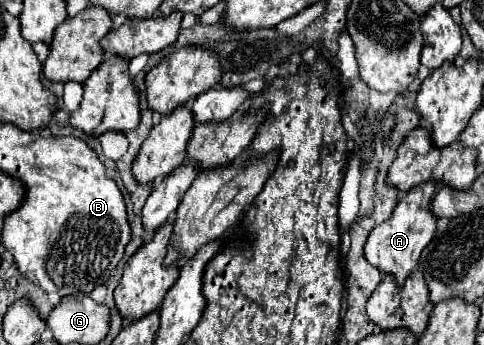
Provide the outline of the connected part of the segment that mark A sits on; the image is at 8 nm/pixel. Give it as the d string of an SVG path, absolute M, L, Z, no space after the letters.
M423 182L415 188L411 188L407 194L403 194L397 202L397 206L393 208L393 214L389 220L385 220L383 224L375 226L365 242L365 258L371 266L379 268L381 272L393 274L395 280L399 282L399 286L403 284L403 280L417 268L419 256L423 252L423 248L431 242L435 228L437 228L437 218L431 212L431 200L433 194L437 190L435 182Z

